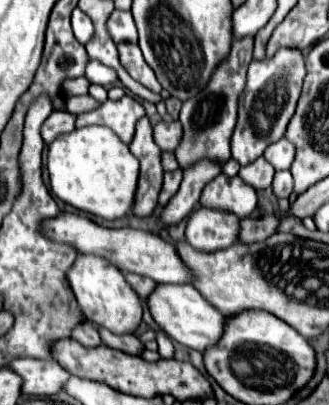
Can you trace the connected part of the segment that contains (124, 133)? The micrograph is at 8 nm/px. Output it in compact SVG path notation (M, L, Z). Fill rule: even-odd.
M124 95L120 101L106 101L90 113L80 113L76 117L76 127L88 125L106 125L110 127L124 143L130 143L134 137L134 127L140 117L144 117L144 107L130 95Z

